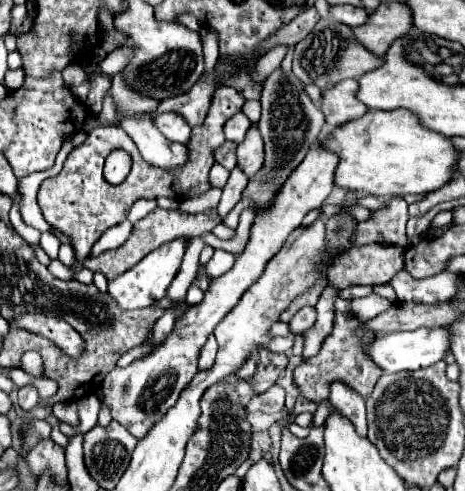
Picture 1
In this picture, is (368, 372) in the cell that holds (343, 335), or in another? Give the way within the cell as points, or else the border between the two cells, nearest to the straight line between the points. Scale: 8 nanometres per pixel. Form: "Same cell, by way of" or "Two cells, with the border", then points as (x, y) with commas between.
Same cell, by way of (355, 350)

